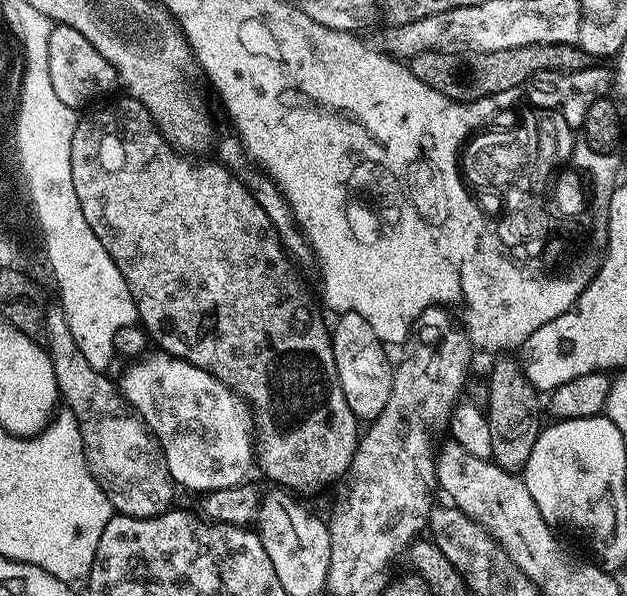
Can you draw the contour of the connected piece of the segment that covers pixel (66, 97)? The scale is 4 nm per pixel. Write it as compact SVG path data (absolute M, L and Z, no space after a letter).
M55 24L49 34L49 82L53 82L53 90L57 90L57 98L61 98L65 106L76 110L86 109L110 97L112 95L110 92L117 88L117 77L113 66L105 62L101 54L97 54L93 42L89 42L85 34L73 30L73 26L64 24Z

